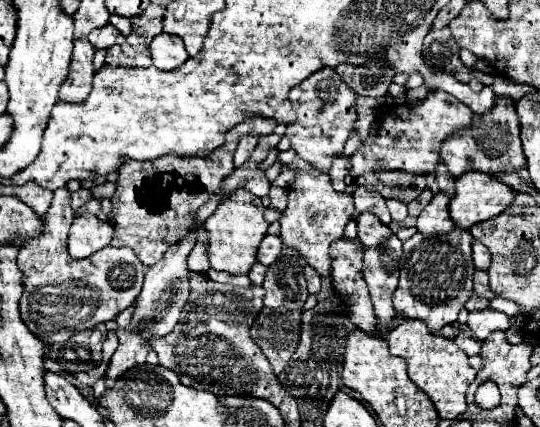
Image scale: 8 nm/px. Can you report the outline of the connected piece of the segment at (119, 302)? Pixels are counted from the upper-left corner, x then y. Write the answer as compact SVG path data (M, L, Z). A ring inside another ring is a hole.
M61 187L55 191L53 203L51 203L49 211L45 213L45 235L41 235L41 239L33 239L33 243L25 243L25 247L21 247L19 255L17 255L17 267L23 273L23 297L19 301L21 319L27 325L27 329L33 335L37 335L43 343L63 343L73 333L91 329L105 321L113 321L117 317L117 313L121 313L123 309L133 305L141 293L145 267L137 259L133 249L105 247L103 251L97 251L83 261L75 261L69 257L67 239L73 217L75 217L75 213L69 205L69 191L67 191L67 187Z

